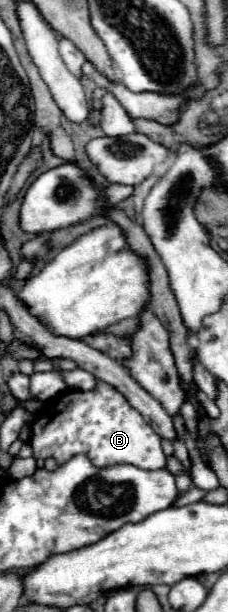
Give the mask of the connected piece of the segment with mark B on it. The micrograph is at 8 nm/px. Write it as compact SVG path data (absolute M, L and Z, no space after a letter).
M97 381L95 391L75 391L68 390L67 395L61 395L59 399L67 401L55 401L47 403L39 409L39 415L35 417L31 425L31 447L33 447L33 457L35 459L47 459L55 457L57 463L65 463L77 453L83 453L95 463L95 467L111 467L119 463L129 463L139 469L163 469L165 467L165 453L161 449L161 437L151 429L151 425L135 411L115 387L107 387L107 383Z

